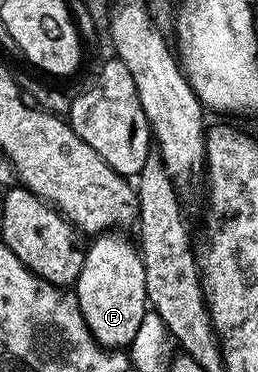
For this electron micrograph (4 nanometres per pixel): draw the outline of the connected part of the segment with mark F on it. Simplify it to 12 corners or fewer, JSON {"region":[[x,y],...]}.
{"region":[[123,234],[86,247],[73,287],[89,332],[130,347],[149,313],[143,256]]}

